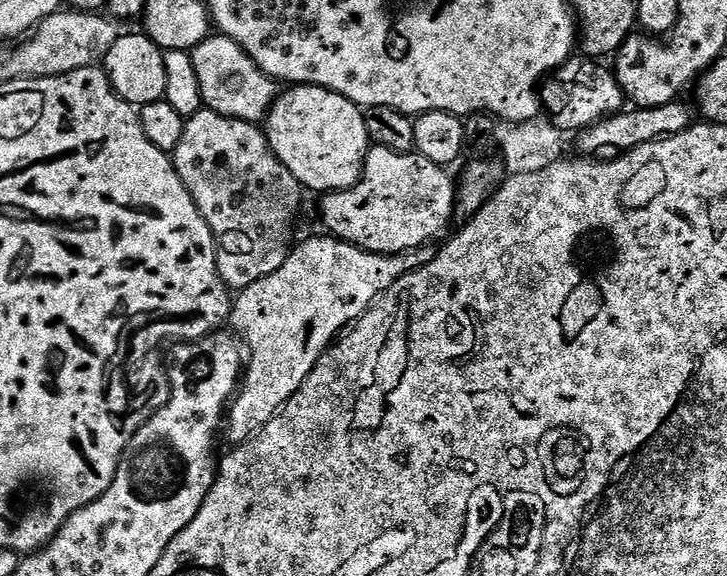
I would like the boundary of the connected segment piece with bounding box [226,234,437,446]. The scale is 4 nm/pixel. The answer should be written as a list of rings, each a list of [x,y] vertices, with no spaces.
[[[331,234],[323,235],[312,236],[301,244],[299,241],[288,253],[286,262],[274,270],[274,274],[235,293],[230,324],[233,324],[231,327],[235,335],[246,345],[246,371],[226,413],[226,436],[228,432],[232,446],[247,444],[257,432],[262,431],[284,409],[286,402],[294,398],[302,382],[306,382],[314,370],[318,358],[322,358],[333,341],[349,325],[359,320],[386,290],[390,290],[390,286],[416,268],[429,264],[437,254],[435,247],[425,246],[401,252],[398,256],[381,256],[379,252],[368,252],[357,244],[348,244]]]

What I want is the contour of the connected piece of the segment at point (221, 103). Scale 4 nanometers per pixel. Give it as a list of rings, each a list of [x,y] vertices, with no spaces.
[[[210,34],[190,53],[194,71],[201,87],[203,107],[209,112],[217,112],[226,118],[259,125],[267,117],[278,95],[277,81],[260,69],[229,36]]]

